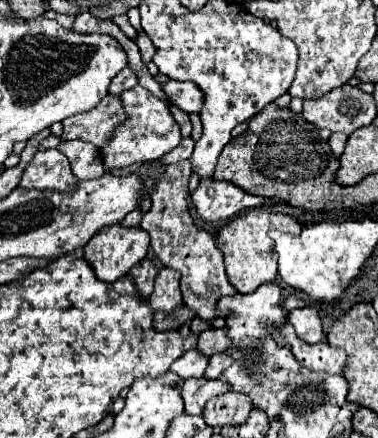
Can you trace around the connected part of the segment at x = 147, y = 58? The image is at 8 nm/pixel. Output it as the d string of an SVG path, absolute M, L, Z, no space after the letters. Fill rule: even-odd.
M139 32L137 46L139 46L139 50L141 50L141 58L143 58L143 62L145 62L145 64L151 62L151 58L153 58L153 54L155 54L155 46L153 46L153 42L147 38L145 32Z

